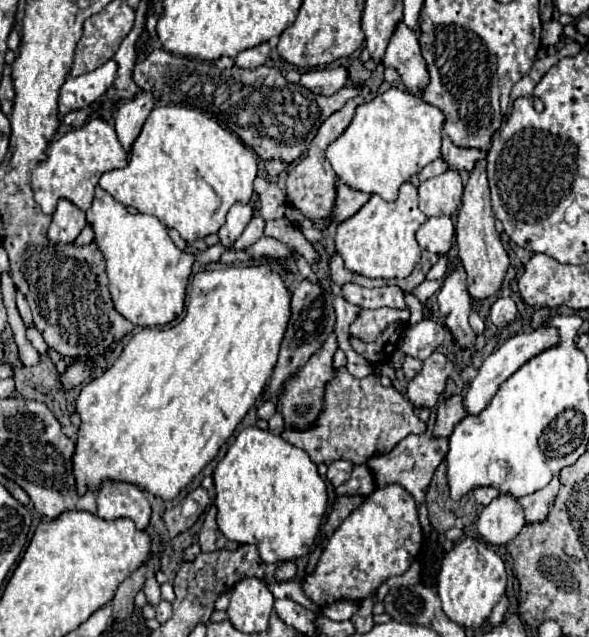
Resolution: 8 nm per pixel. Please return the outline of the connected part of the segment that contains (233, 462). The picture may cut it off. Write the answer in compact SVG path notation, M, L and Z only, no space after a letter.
M256 426L244 428L234 440L234 444L228 448L226 456L218 462L214 470L214 486L218 528L228 540L240 544L254 544L260 552L262 562L266 564L296 560L310 552L328 506L328 488L324 478L318 474L316 464L302 448L288 444L282 436L268 430L260 430Z

